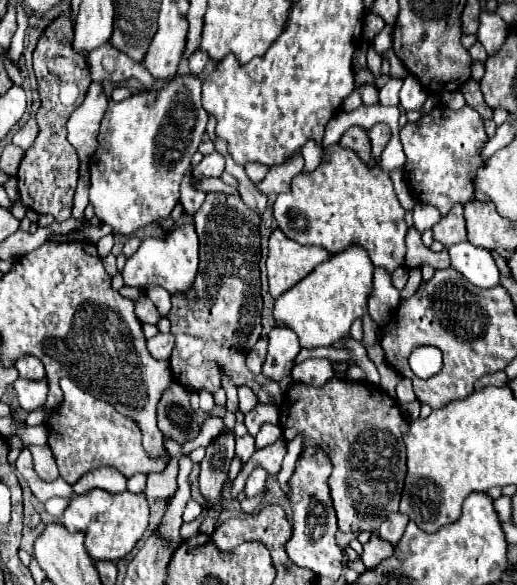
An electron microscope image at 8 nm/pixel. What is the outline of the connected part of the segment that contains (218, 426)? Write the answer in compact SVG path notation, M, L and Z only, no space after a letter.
M207 416L205 418L205 422L201 424L201 432L199 432L199 436L193 440L193 442L189 442L189 444L185 444L183 446L183 452L185 454L189 454L193 448L197 448L197 446L207 446L215 436L219 436L221 432L225 430L225 424L223 424L223 420L219 418L219 416Z

